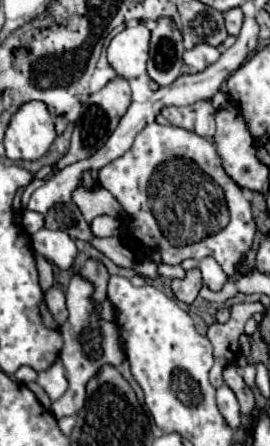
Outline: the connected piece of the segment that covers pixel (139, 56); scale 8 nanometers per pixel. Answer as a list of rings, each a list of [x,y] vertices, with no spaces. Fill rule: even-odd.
[[[146,25],[126,27],[108,45],[108,63],[124,77],[140,77],[146,73],[150,43],[150,29]]]

